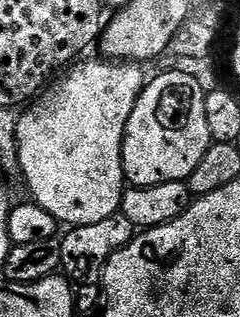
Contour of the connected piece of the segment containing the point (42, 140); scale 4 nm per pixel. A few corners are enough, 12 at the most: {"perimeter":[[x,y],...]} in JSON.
{"perimeter":[[78,61],[17,119],[28,197],[120,211],[140,65]]}

